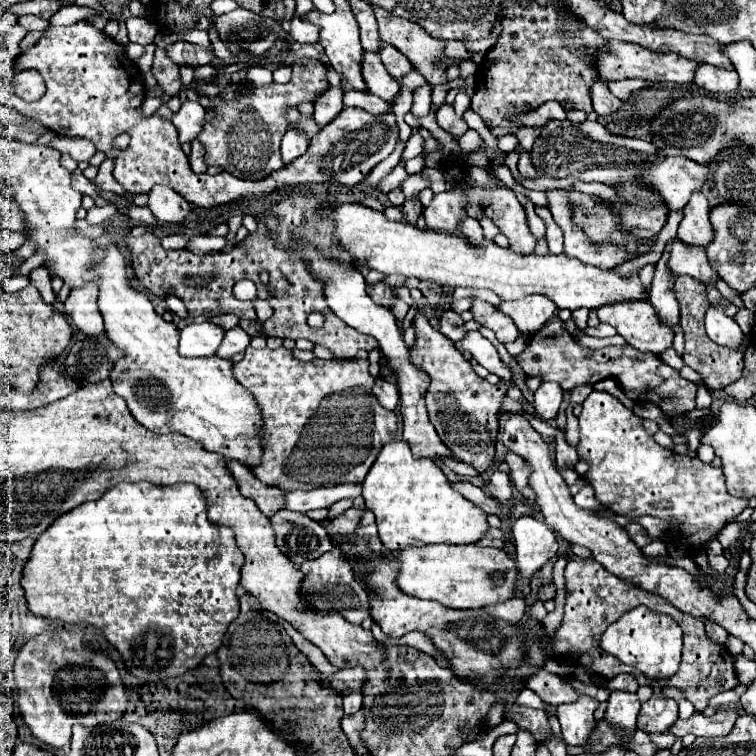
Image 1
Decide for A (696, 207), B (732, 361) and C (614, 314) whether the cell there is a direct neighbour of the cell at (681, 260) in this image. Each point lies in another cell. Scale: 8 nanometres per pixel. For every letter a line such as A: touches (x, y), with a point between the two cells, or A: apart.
A: touches (690, 243)
B: touches (692, 276)
C: apart

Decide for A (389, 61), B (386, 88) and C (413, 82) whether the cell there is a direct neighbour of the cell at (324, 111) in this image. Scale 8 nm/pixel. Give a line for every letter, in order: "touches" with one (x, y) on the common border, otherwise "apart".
A: apart
B: apart
C: apart

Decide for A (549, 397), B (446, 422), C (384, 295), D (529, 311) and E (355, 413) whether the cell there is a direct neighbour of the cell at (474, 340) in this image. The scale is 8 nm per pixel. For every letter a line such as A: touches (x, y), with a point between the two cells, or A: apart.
A: apart
B: touches (456, 347)
C: apart
D: apart
E: apart

